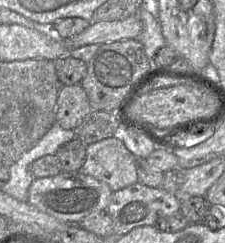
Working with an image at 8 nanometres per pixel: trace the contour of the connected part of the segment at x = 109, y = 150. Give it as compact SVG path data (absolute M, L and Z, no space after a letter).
M115 136L86 145L86 158L80 172L104 182L113 192L138 182L136 157Z

